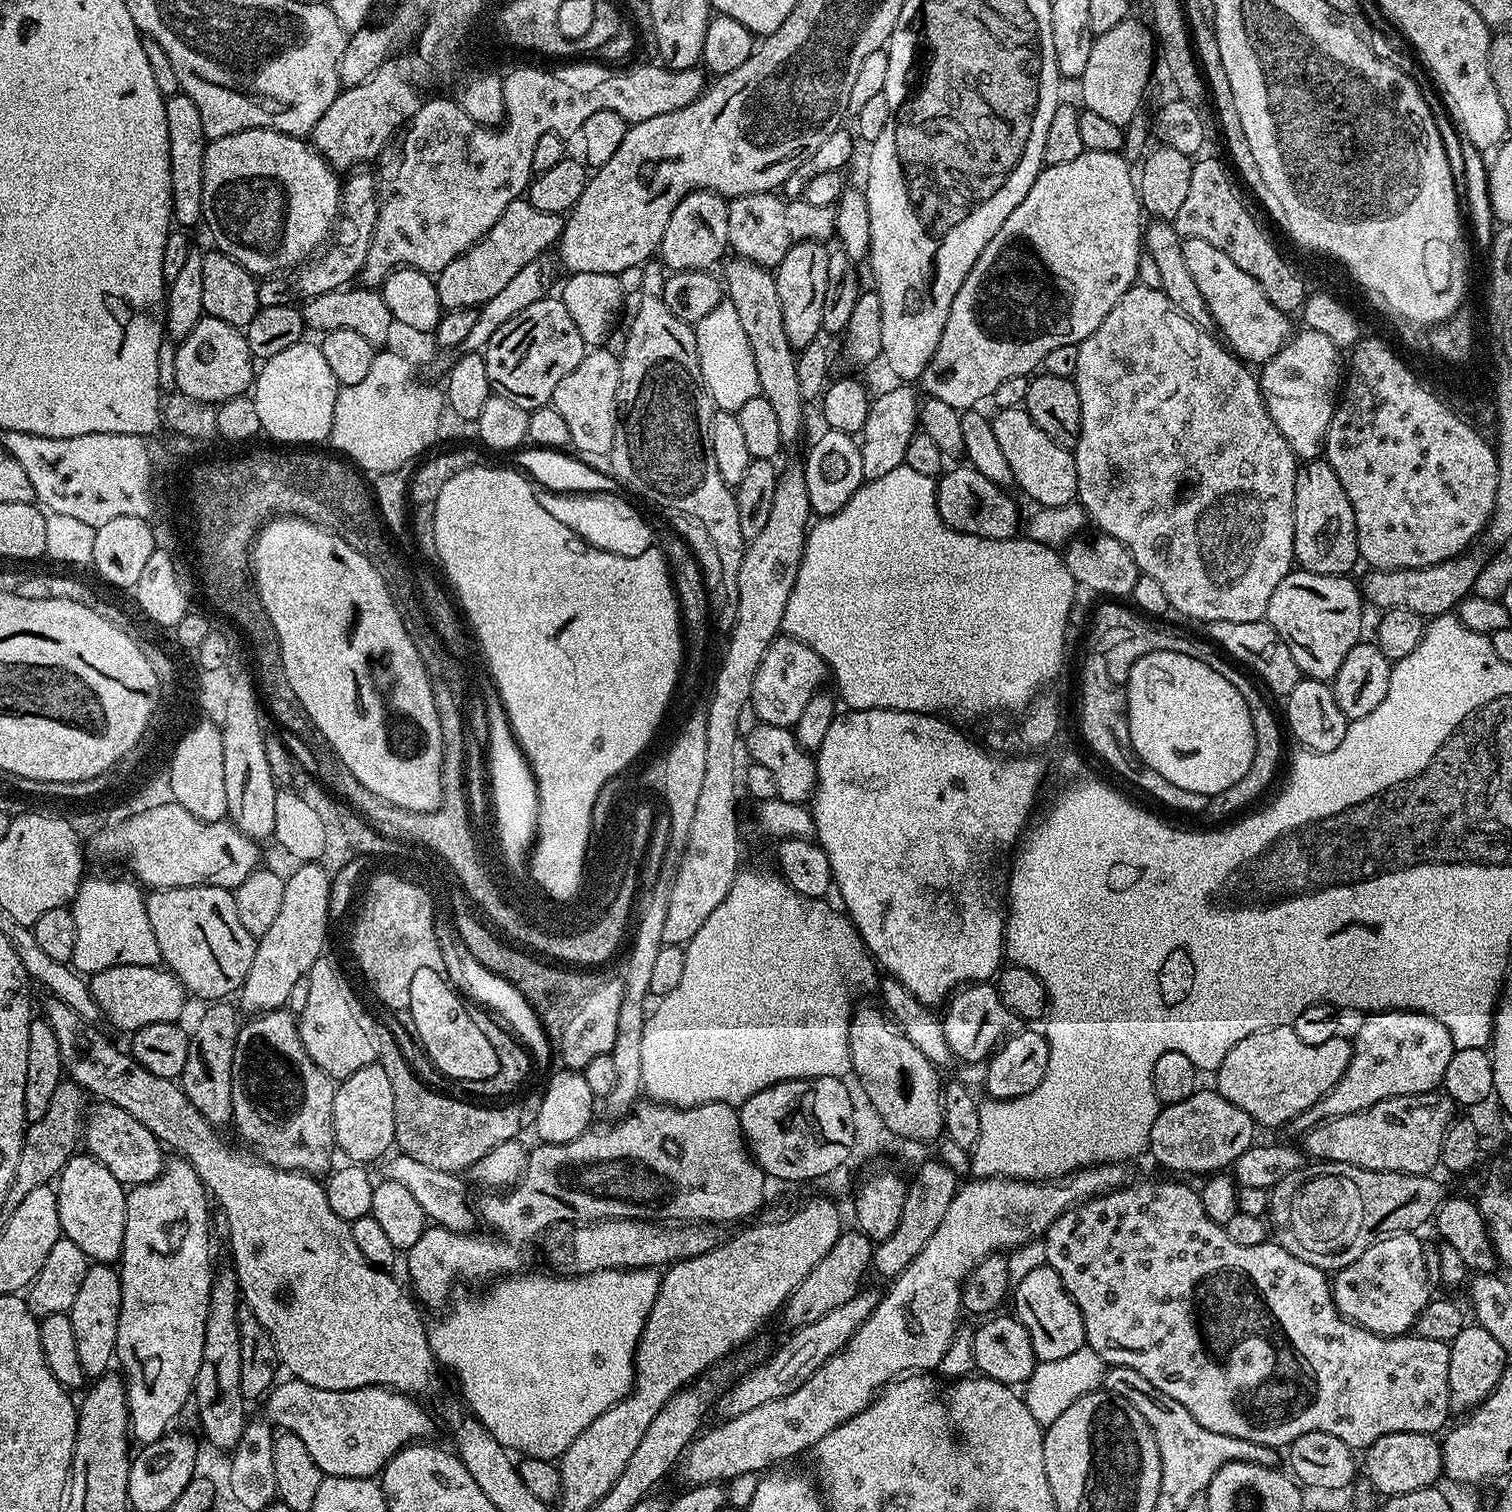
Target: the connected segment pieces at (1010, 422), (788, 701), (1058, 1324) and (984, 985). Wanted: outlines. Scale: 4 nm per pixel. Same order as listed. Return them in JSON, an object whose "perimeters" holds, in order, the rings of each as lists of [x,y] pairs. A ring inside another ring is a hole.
{"perimeters":[[[[1024,407],[1001,408],[991,417],[994,435],[999,449],[1013,471],[1015,487],[1020,487],[1034,505],[1040,508],[1064,507],[1077,499],[1078,470],[1075,455],[1069,449],[1058,446],[1046,430],[1038,430],[1034,418]]],[[[781,635],[773,640],[772,645],[766,650],[762,662],[758,666],[758,674],[754,674],[754,686],[752,687],[751,711],[756,711],[756,720],[773,724],[779,728],[791,729],[802,718],[802,710],[806,710],[806,702],[815,692],[821,691],[825,676],[826,665],[818,653],[810,646],[806,646],[800,640],[793,640],[792,637]]],[[[1047,1266],[1032,1270],[1026,1278],[1014,1284],[1014,1300],[1015,1296],[1014,1315],[1022,1322],[1022,1326],[1026,1326],[1037,1361],[1054,1362],[1085,1347],[1084,1319],[1055,1270]]],[[[977,982],[959,989],[959,991],[947,1001],[943,1011],[944,1010],[944,1014],[942,1013],[942,1023],[946,1042],[949,1043],[953,1057],[955,1057],[957,1061],[965,1060],[968,1064],[976,1064],[979,1060],[981,1060],[981,1062],[987,1061],[992,1053],[996,1051],[998,1045],[1013,1035],[1018,1028],[1018,1017],[1002,1002],[996,985],[992,982]]]]}

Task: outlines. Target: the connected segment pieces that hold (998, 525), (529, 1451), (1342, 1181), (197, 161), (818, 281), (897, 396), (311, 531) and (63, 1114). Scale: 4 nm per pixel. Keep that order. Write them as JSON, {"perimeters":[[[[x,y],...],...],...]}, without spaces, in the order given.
{"perimeters":[[[[971,466],[950,468],[939,477],[936,485],[936,509],[942,522],[954,530],[982,538],[1013,539],[1017,535],[1016,523],[1020,520],[1020,512],[1012,501],[1012,492],[1000,487]]],[[[603,1268],[597,1272],[583,1274],[551,1274],[552,1276],[524,1276],[525,1274],[508,1274],[497,1279],[496,1284],[481,1300],[460,1300],[456,1309],[445,1320],[440,1320],[436,1325],[428,1328],[428,1345],[441,1365],[456,1371],[460,1379],[460,1388],[464,1391],[463,1403],[470,1409],[471,1415],[479,1420],[480,1424],[489,1434],[497,1440],[502,1447],[513,1453],[524,1452],[525,1457],[537,1456],[540,1460],[555,1461],[563,1456],[564,1451],[610,1406],[623,1400],[632,1391],[636,1382],[636,1347],[644,1329],[646,1318],[654,1306],[656,1296],[660,1293],[659,1271],[651,1268],[634,1268],[621,1270],[619,1268]]],[[[1309,1163],[1270,1189],[1270,1228],[1275,1243],[1294,1254],[1294,1258],[1302,1258],[1302,1262],[1310,1262],[1310,1266],[1321,1268],[1326,1274],[1335,1274],[1362,1258],[1380,1237],[1393,1232],[1415,1233],[1427,1220],[1429,1223],[1446,1199],[1446,1191],[1434,1177],[1432,1174],[1415,1176],[1409,1172],[1375,1172],[1353,1164]]],[[[183,94],[169,96],[164,101],[166,110],[166,130],[170,138],[170,190],[172,191],[172,218],[181,229],[192,230],[197,223],[201,223],[202,210],[202,162],[209,146],[209,141],[202,130],[202,114],[198,114],[198,106],[190,102],[190,98]]],[[[803,240],[796,244],[782,258],[782,262],[774,269],[778,286],[778,302],[782,302],[782,326],[786,326],[786,338],[790,338],[793,349],[799,350],[817,339],[822,332],[822,301],[826,299],[826,266],[829,249],[819,240]]],[[[897,385],[869,403],[859,441],[862,472],[866,482],[882,478],[883,475],[903,465],[910,438],[915,436],[919,427],[919,394],[916,394],[912,389],[915,387],[911,385]]],[[[281,514],[275,518],[269,519],[257,531],[251,544],[251,578],[254,581],[254,592],[259,596],[261,606],[268,616],[268,622],[272,624],[272,631],[275,633],[280,643],[280,653],[282,654],[282,666],[286,670],[286,678],[290,678],[290,686],[294,690],[294,694],[298,694],[298,702],[302,702],[302,706],[310,714],[310,718],[314,722],[314,726],[318,726],[318,730],[322,730],[322,734],[330,742],[330,746],[338,754],[338,758],[350,770],[350,774],[354,774],[354,778],[358,778],[358,782],[362,782],[362,786],[366,786],[366,790],[374,790],[374,794],[378,794],[378,798],[382,798],[386,802],[390,802],[393,806],[406,806],[408,808],[432,808],[432,804],[436,804],[436,796],[440,796],[440,762],[443,759],[444,747],[442,746],[442,730],[439,728],[439,714],[434,702],[434,694],[432,693],[433,681],[430,679],[430,669],[415,649],[414,642],[406,632],[405,626],[402,624],[402,618],[394,606],[394,601],[390,596],[390,591],[386,588],[386,583],[382,580],[382,575],[372,565],[369,557],[363,556],[358,550],[354,550],[354,546],[350,546],[342,538],[338,538],[336,533],[329,532],[327,528],[319,528],[316,524],[312,524],[309,520],[302,519],[301,516],[290,516]]],[[[61,1082],[58,1090],[54,1090],[54,1098],[50,1098],[50,1107],[46,1109],[44,1117],[27,1125],[22,1154],[18,1154],[18,1167],[14,1170],[14,1182],[10,1182],[10,1190],[6,1190],[6,1202],[2,1206],[5,1217],[18,1210],[22,1198],[26,1198],[30,1190],[43,1184],[51,1185],[77,1151],[82,1140],[82,1121],[86,1116],[84,1099],[86,1093],[79,1084]]]]}

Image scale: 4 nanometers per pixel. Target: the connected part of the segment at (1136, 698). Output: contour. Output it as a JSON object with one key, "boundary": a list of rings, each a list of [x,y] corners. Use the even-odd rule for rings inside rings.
{"boundary":[[[1154,650],[1134,662],[1124,693],[1128,699],[1132,750],[1138,754],[1141,764],[1162,774],[1166,782],[1174,782],[1182,790],[1194,790],[1194,794],[1207,798],[1230,790],[1230,786],[1246,778],[1256,749],[1254,722],[1242,694],[1211,665],[1185,652]]]}

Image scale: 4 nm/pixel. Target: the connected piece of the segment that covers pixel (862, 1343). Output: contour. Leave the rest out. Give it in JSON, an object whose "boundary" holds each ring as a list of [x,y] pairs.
{"boundary":[[[1123,1163],[1115,1164],[1094,1164],[1090,1168],[1080,1168],[1071,1176],[1063,1177],[1062,1182],[1053,1182],[1051,1180],[1009,1180],[1007,1178],[976,1178],[957,1191],[955,1198],[950,1202],[950,1206],[946,1210],[946,1218],[942,1218],[942,1222],[938,1226],[938,1230],[934,1230],[934,1234],[930,1238],[930,1242],[924,1244],[923,1250],[915,1256],[910,1262],[910,1266],[906,1266],[906,1270],[900,1273],[891,1281],[892,1289],[885,1296],[881,1295],[876,1302],[876,1308],[868,1316],[868,1320],[862,1324],[860,1329],[848,1339],[848,1345],[845,1346],[838,1354],[834,1354],[823,1364],[818,1370],[814,1370],[814,1374],[806,1381],[802,1382],[802,1386],[798,1386],[798,1390],[794,1390],[794,1394],[786,1394],[786,1398],[774,1398],[774,1402],[766,1402],[762,1406],[757,1406],[754,1410],[746,1410],[746,1414],[738,1414],[734,1418],[720,1422],[717,1428],[710,1432],[697,1435],[696,1439],[688,1445],[683,1457],[682,1468],[684,1464],[684,1476],[689,1481],[689,1485],[697,1484],[720,1484],[721,1482],[731,1482],[734,1478],[738,1478],[742,1474],[750,1474],[751,1472],[760,1474],[765,1470],[775,1469],[783,1460],[788,1460],[791,1456],[796,1456],[799,1452],[804,1452],[815,1447],[826,1434],[830,1434],[830,1430],[834,1430],[838,1426],[842,1426],[842,1422],[846,1422],[850,1418],[854,1418],[854,1414],[858,1414],[862,1410],[866,1410],[866,1406],[871,1404],[876,1399],[878,1393],[885,1386],[892,1383],[893,1380],[903,1377],[905,1374],[916,1374],[921,1370],[939,1369],[942,1358],[946,1354],[946,1350],[950,1350],[950,1342],[956,1336],[960,1316],[962,1317],[962,1289],[964,1281],[968,1275],[972,1273],[973,1268],[980,1263],[986,1256],[999,1253],[1001,1250],[1017,1249],[1020,1245],[1027,1244],[1033,1238],[1043,1237],[1044,1233],[1063,1212],[1067,1212],[1069,1208],[1094,1196],[1102,1196],[1105,1192],[1112,1192],[1116,1188],[1124,1187],[1129,1179],[1128,1172]]]}

